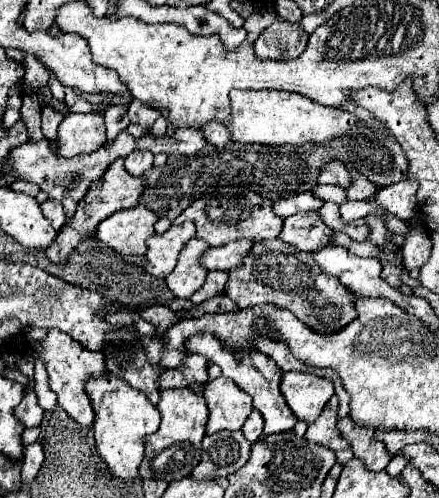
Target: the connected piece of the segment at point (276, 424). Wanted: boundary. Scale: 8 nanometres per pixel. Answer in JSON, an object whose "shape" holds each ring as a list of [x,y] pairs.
{"shape":[[[199,333],[199,335],[189,337],[185,349],[189,349],[191,353],[205,355],[211,363],[217,363],[221,367],[221,371],[223,371],[225,377],[229,377],[237,387],[243,387],[243,391],[253,397],[253,407],[265,419],[267,435],[271,435],[271,433],[283,433],[283,431],[289,431],[289,429],[295,427],[297,417],[293,415],[293,411],[289,411],[289,407],[287,407],[287,403],[285,403],[285,399],[281,395],[281,389],[279,389],[283,371],[277,367],[277,363],[271,357],[267,357],[267,355],[263,355],[263,353],[259,353],[259,351],[253,349],[253,351],[247,351],[241,361],[237,361],[235,355],[233,355],[233,351],[229,351],[227,347],[223,347],[221,339],[217,339],[211,333]]]}

